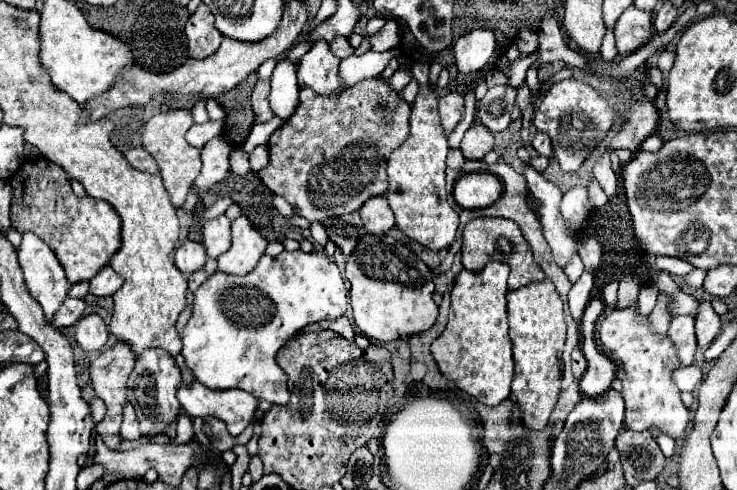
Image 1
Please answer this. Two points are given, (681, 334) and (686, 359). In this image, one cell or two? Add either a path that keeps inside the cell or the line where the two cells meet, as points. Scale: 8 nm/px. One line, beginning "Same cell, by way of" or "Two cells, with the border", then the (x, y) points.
Same cell, by way of (682, 347)

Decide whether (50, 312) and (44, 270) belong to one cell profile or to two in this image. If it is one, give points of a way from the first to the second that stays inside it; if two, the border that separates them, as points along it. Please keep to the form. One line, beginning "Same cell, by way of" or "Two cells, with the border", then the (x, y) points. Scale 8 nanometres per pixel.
Same cell, by way of (46, 291)

